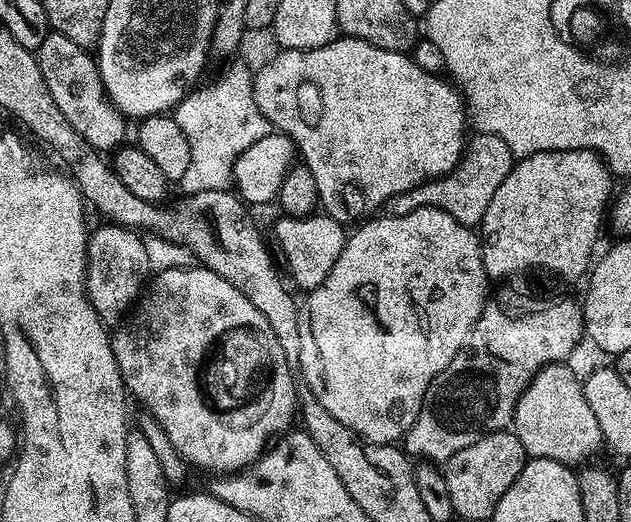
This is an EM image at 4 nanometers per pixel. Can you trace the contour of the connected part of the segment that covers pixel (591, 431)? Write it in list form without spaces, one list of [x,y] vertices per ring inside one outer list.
[[[565,362],[560,363],[548,363],[545,367],[541,367],[540,370],[535,372],[535,374],[530,379],[530,384],[526,386],[522,391],[522,396],[518,398],[518,404],[516,405],[516,409],[514,410],[514,418],[512,420],[512,430],[514,435],[520,441],[520,445],[524,445],[524,449],[526,450],[527,456],[530,459],[551,459],[552,461],[556,461],[557,463],[565,463],[567,465],[578,465],[583,462],[582,459],[585,455],[590,454],[592,451],[596,450],[597,447],[601,448],[603,446],[602,442],[602,434],[600,433],[600,425],[596,425],[596,416],[592,414],[592,408],[589,407],[588,401],[584,397],[584,393],[582,392],[582,379],[580,375],[577,375],[576,372],[573,371],[572,368],[566,367]]]

